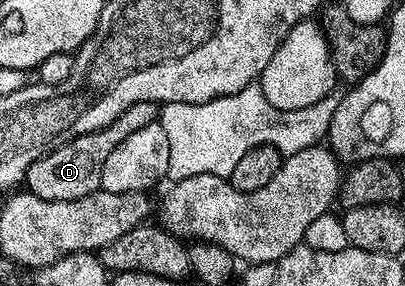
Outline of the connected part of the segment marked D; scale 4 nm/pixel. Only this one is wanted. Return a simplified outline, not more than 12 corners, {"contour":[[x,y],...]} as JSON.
{"contour":[[137,102],[109,126],[45,154],[25,177],[37,198],[76,200],[101,189],[113,146],[156,123]]}

